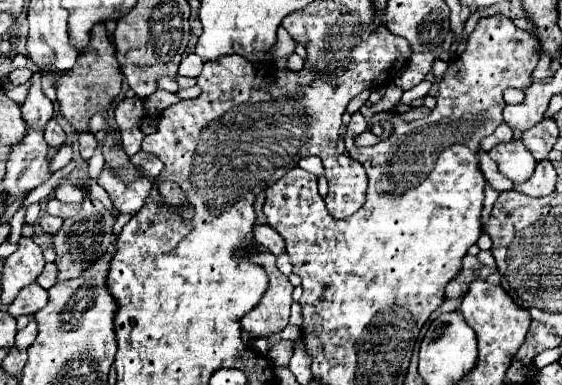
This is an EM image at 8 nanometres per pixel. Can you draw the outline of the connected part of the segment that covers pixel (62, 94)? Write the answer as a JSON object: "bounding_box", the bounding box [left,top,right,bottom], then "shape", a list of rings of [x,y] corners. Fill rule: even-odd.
{"bounding_box":[57,25,123,133],"shape":[[[97,25],[91,31],[91,43],[89,49],[85,53],[79,55],[75,67],[59,77],[57,81],[57,101],[59,101],[59,111],[61,115],[71,123],[75,133],[83,133],[83,131],[91,131],[89,129],[89,119],[95,113],[107,113],[111,109],[111,105],[115,103],[117,95],[121,93],[123,85],[123,75],[115,57],[115,47],[109,43],[105,27]],[[89,101],[89,107],[85,107]]]}

